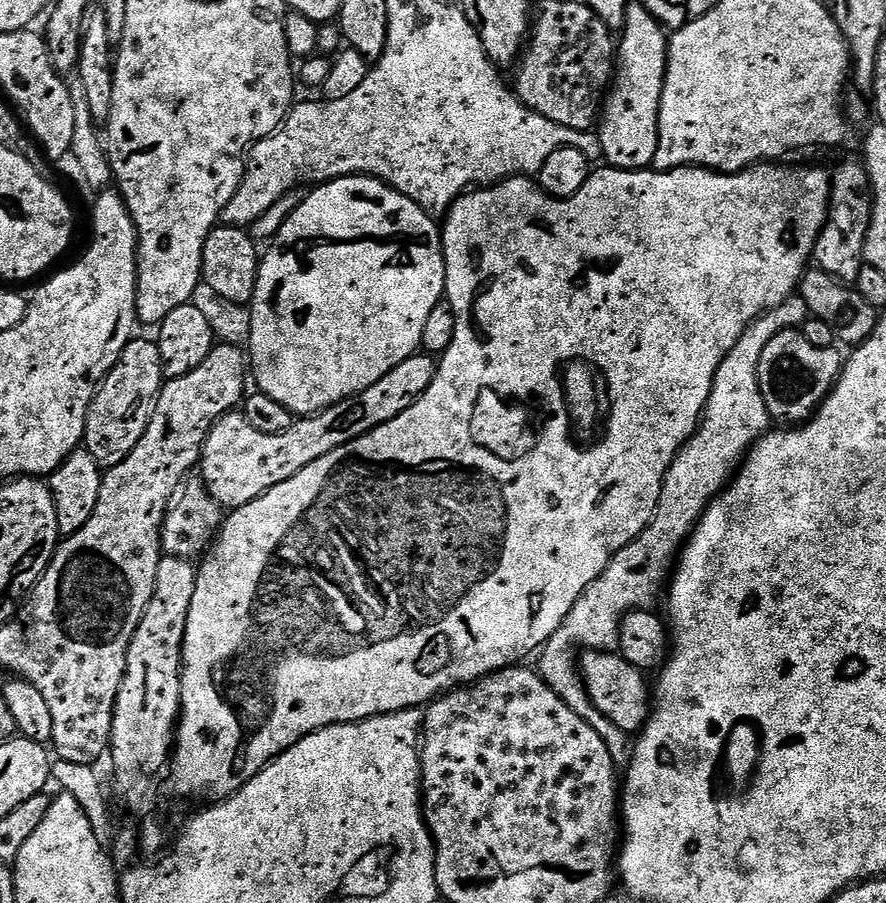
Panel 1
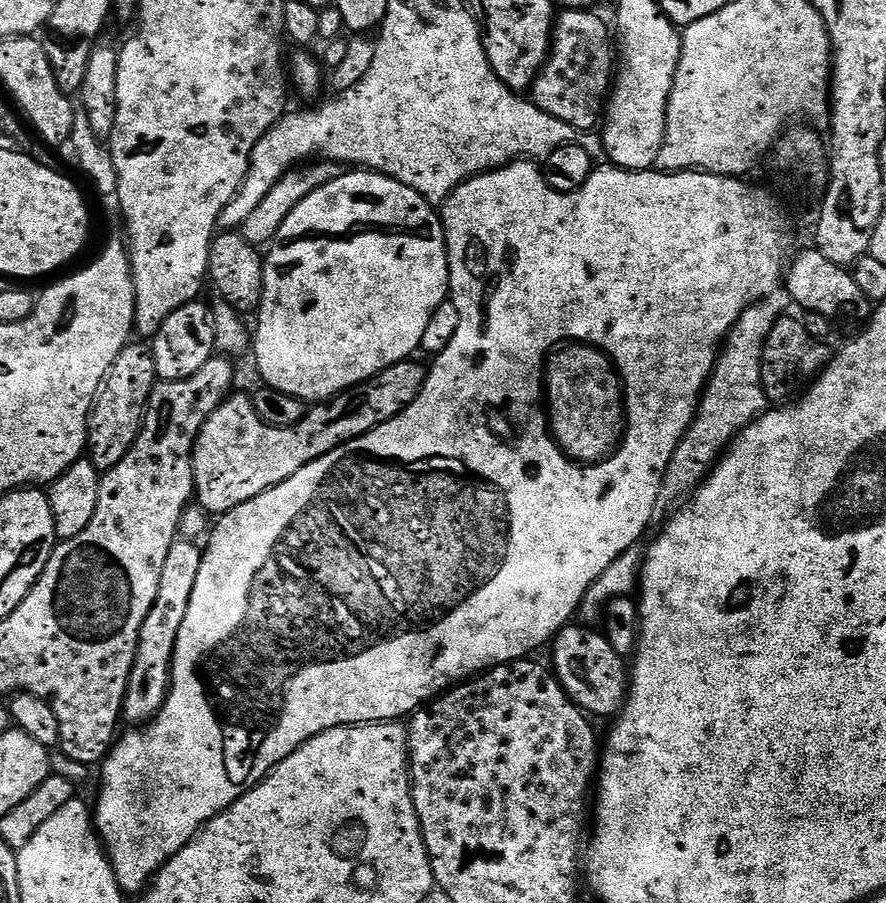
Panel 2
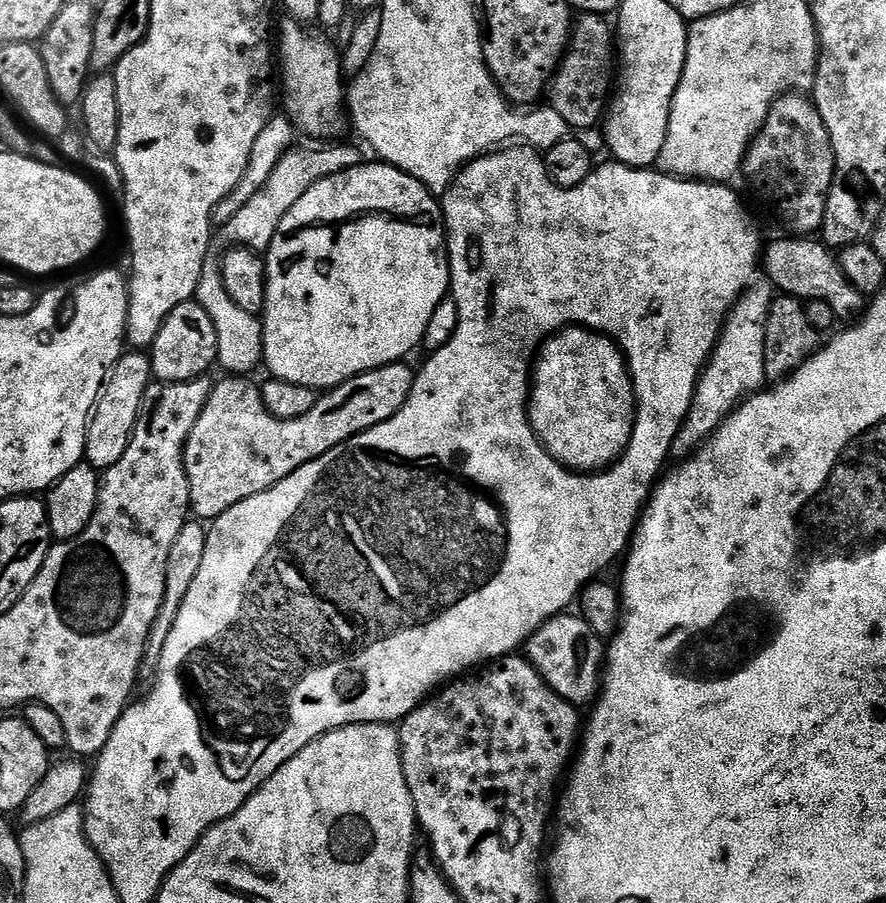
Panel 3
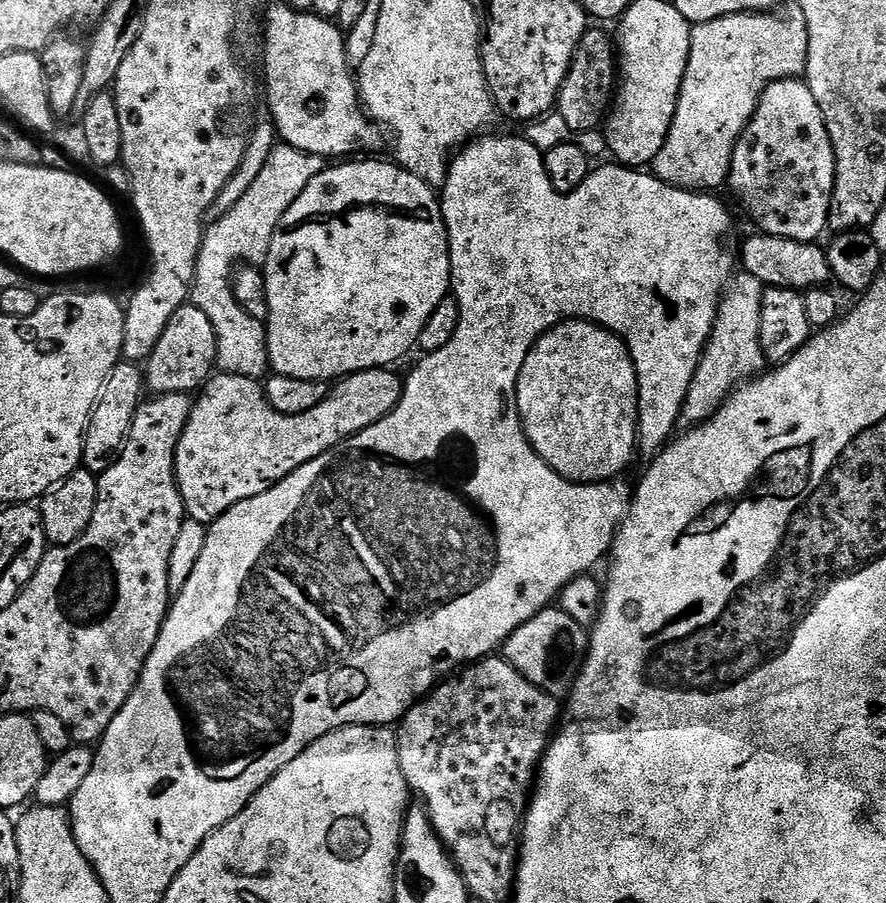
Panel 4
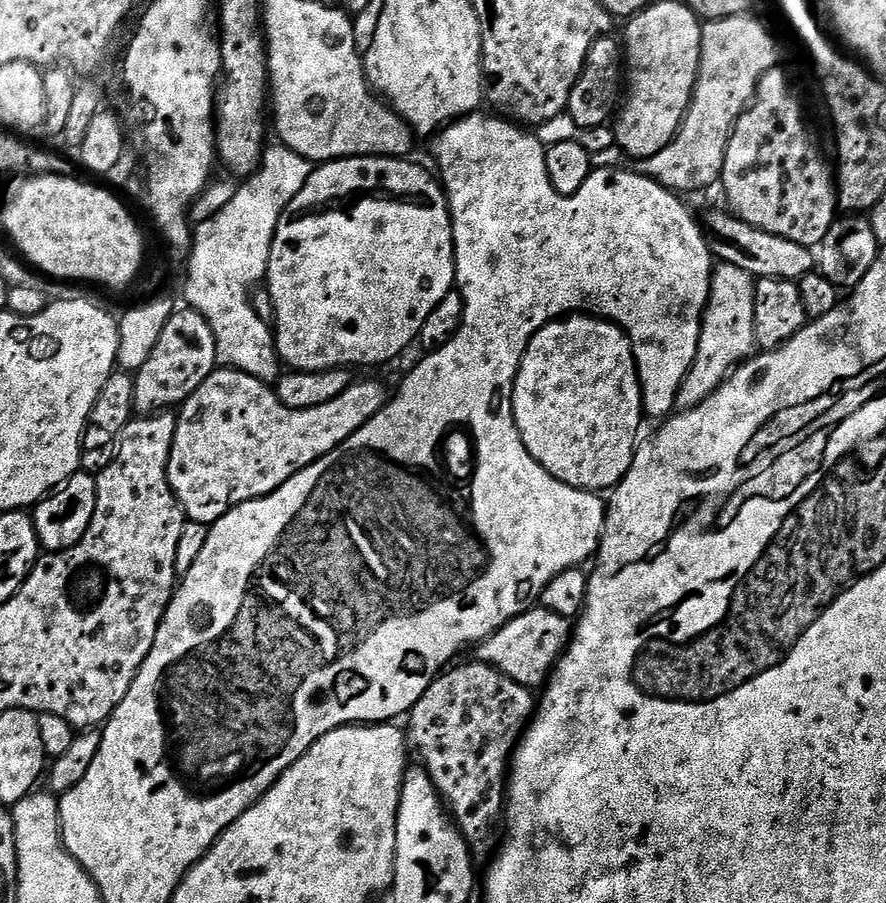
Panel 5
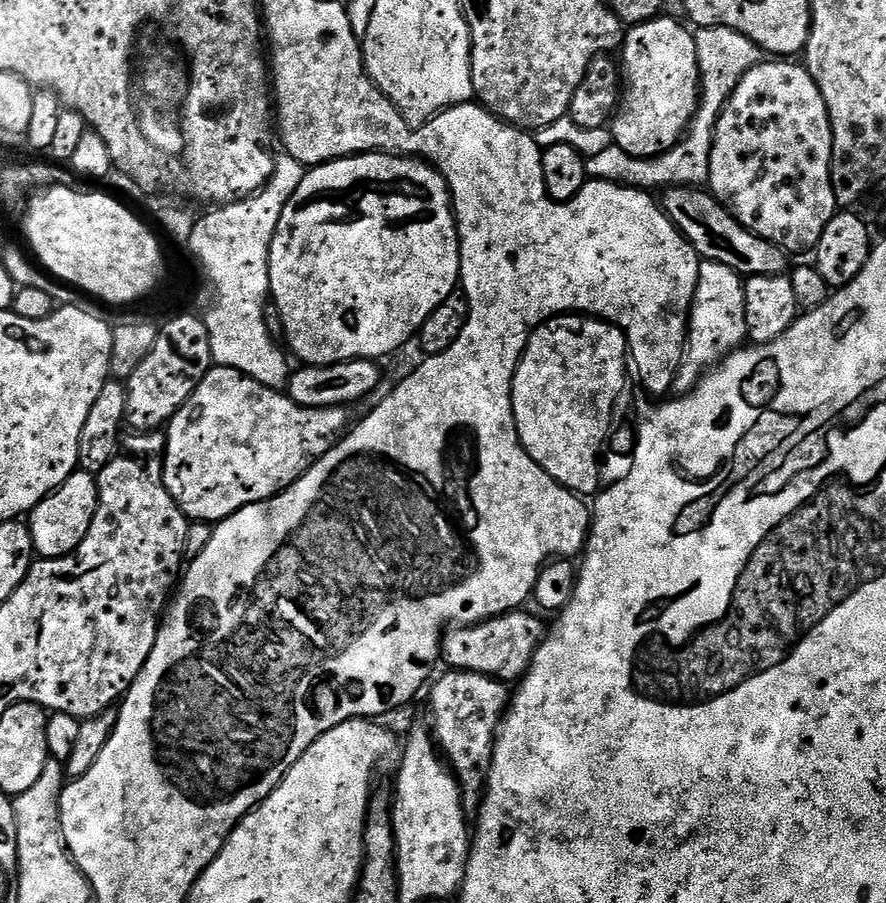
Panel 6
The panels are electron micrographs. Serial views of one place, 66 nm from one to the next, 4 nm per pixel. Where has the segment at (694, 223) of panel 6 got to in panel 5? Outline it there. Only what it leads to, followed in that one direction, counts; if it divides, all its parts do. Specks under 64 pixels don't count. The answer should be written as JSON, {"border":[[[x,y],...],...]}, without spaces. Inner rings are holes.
{"border":[[[731,211],[712,212],[702,220],[708,237],[708,249],[717,261],[738,266],[738,270],[746,270],[753,278],[765,280],[800,281],[807,272],[816,268],[816,257],[813,249],[798,246],[798,242],[786,242],[786,238],[778,238],[774,234],[766,234],[738,217]]]}

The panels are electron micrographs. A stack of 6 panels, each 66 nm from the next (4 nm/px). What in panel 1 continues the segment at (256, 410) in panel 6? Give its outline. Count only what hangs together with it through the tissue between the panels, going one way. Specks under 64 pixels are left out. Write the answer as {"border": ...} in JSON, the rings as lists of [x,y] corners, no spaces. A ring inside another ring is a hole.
{"border":[[[432,354],[406,358],[406,362],[394,366],[386,378],[374,382],[374,386],[330,406],[324,412],[317,412],[315,416],[297,419],[292,428],[282,434],[262,434],[262,430],[250,426],[243,411],[229,412],[210,430],[200,454],[198,470],[202,472],[205,486],[212,497],[228,510],[254,502],[274,486],[294,478],[294,474],[318,462],[318,458],[398,418],[398,414],[405,412],[428,389],[430,382],[434,382],[437,367],[437,357]]]}

